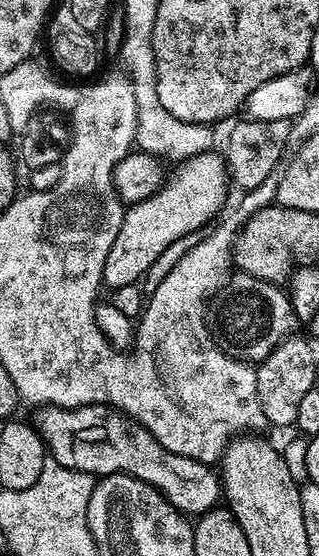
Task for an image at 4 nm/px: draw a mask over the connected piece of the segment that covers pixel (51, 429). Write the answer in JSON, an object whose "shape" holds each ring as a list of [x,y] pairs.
{"shape":[[[113,407],[34,408],[33,426],[47,446],[50,458],[69,469],[84,471],[96,477],[133,475],[158,488],[178,511],[198,517],[216,506],[221,499],[221,479],[208,464],[169,453],[135,420]]]}

